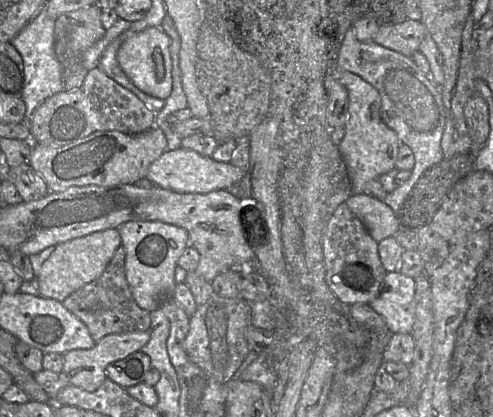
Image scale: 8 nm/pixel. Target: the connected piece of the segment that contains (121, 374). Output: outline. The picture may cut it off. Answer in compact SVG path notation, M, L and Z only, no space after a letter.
M137 351L110 363L105 368L105 375L118 385L128 388L142 383L151 368L150 357Z

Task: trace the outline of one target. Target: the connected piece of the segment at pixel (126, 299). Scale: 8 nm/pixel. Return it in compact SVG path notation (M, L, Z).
M120 246L100 277L74 291L61 302L87 326L95 342L109 334L149 331L150 312L142 309L131 293L125 273L125 258L125 250Z

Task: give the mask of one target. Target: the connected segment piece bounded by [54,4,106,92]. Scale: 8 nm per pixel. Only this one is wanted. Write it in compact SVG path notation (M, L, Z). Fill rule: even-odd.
M98 4L65 13L55 19L54 48L55 54L63 67L64 91L74 91L82 86L88 73L81 65L81 56L105 35L102 26L102 9Z

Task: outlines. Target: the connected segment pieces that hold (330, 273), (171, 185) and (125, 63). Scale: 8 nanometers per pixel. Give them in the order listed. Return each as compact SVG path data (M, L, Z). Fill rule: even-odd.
M346 202L341 203L329 219L322 235L322 247L326 283L342 303L369 305L378 297L387 274L380 260L378 242L351 212Z
M178 148L165 151L152 162L145 178L154 185L173 192L206 194L216 190L226 190L235 184L239 184L245 172L230 162L217 162L212 157L203 156L194 150Z
M148 27L140 32L137 32L121 45L117 56L120 67L139 90L162 100L166 100L170 96L172 91L170 38L161 27ZM160 58L163 58L165 62L165 74L159 72Z

